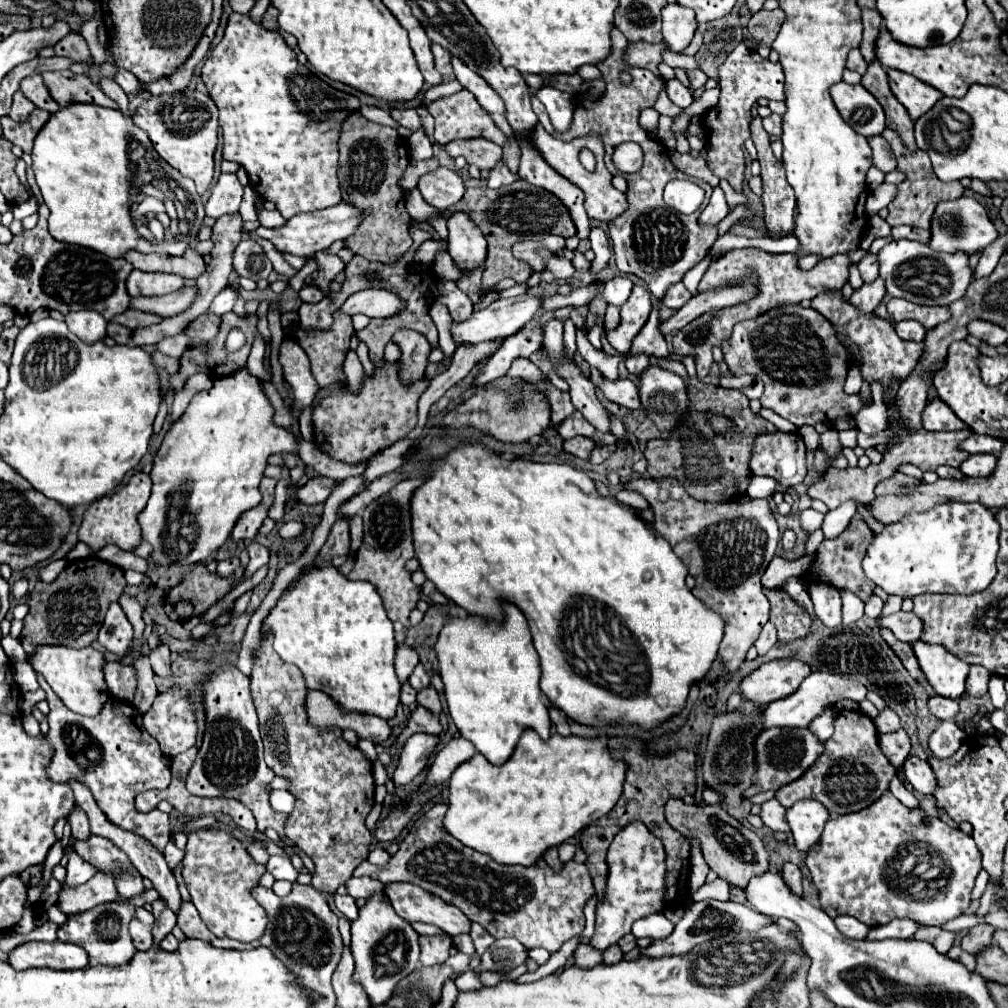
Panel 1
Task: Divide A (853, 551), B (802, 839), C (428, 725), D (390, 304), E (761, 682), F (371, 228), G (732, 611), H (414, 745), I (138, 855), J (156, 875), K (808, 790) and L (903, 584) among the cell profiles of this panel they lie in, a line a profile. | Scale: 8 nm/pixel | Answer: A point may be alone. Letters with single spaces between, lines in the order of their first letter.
A
B
C
D
E
F
G
H
I J
K
L

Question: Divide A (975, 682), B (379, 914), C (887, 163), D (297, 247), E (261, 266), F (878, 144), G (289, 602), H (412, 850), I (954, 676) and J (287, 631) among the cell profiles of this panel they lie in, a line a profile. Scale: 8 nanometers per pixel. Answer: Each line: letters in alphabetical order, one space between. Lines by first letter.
A
B
C F
D
E
G J
H
I

